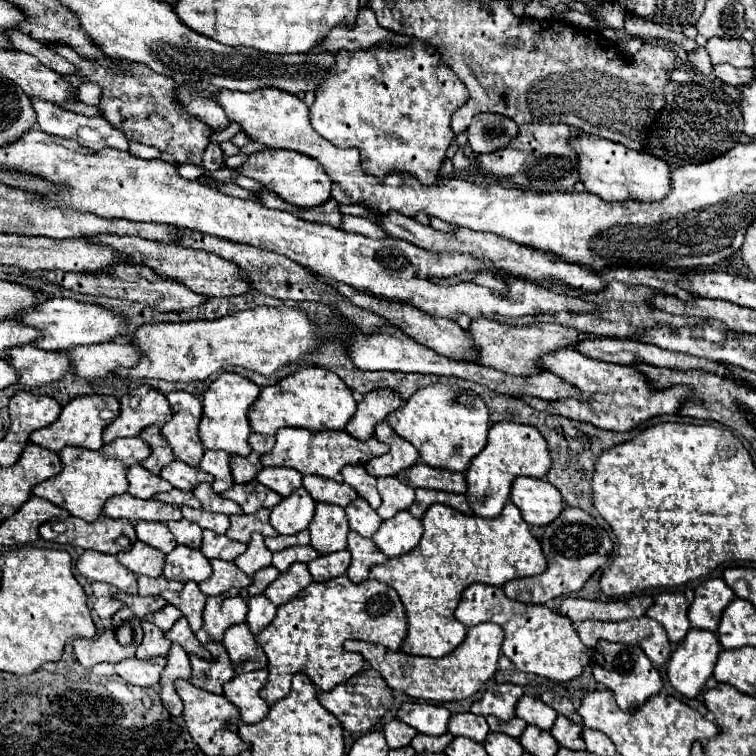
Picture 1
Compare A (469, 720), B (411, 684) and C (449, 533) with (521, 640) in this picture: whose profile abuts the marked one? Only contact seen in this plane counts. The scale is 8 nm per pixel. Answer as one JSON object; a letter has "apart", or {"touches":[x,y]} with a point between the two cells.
{"A":"apart","B":{"touches":[494,623]},"C":{"touches":[461,595]}}

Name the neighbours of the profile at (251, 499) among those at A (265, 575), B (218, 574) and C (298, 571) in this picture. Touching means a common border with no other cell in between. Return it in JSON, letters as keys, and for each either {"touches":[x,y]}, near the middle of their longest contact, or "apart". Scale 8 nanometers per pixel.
{"A":"apart","B":"apart","C":"apart"}

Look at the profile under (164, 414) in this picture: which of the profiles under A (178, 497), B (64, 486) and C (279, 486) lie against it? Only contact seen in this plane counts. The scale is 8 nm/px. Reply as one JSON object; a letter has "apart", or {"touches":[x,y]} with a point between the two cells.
{"A":"apart","B":{"touches":[120,437]},"C":"apart"}

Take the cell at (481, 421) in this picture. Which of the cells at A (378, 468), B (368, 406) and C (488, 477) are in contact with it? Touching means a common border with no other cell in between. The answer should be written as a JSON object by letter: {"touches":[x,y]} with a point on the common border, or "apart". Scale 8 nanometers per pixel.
{"A":{"touches":[404,439]},"B":{"touches":[393,411]},"C":{"touches":[480,450]}}

